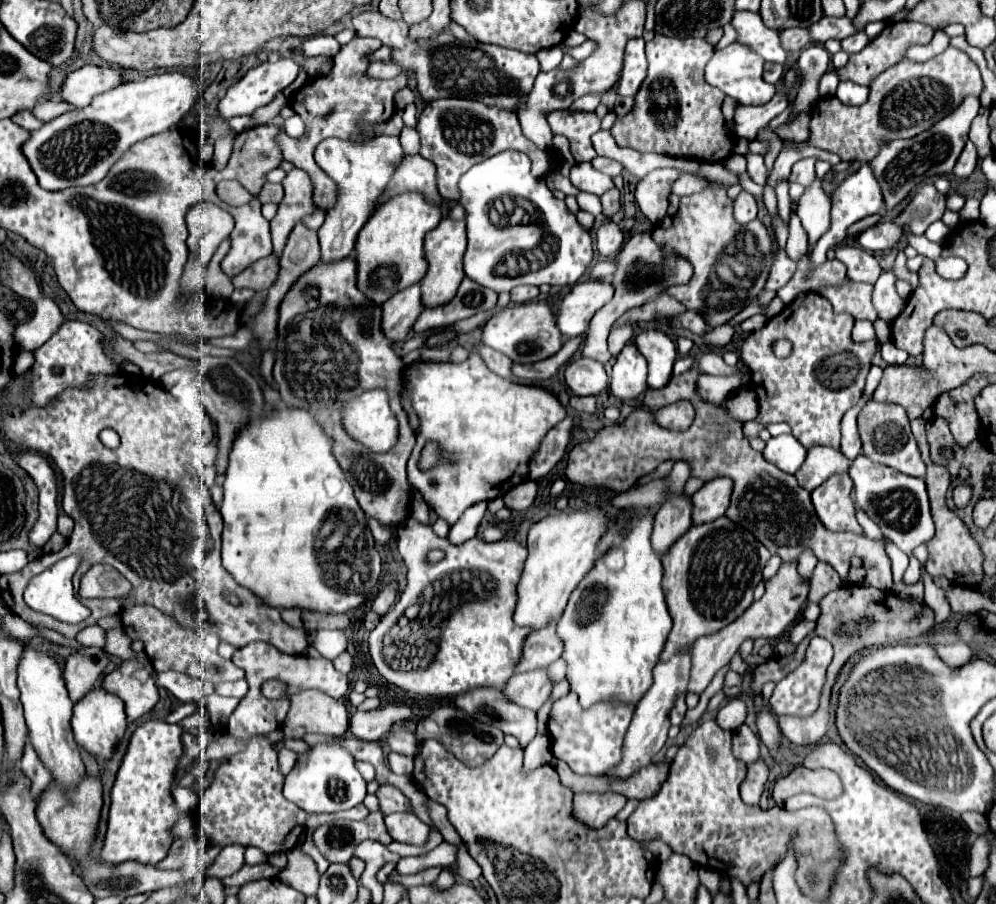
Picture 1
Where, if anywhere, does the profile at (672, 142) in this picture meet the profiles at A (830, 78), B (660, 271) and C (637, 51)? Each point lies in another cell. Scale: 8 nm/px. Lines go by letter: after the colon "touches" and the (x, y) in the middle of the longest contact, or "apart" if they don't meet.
A: apart
B: apart
C: touches (647, 69)

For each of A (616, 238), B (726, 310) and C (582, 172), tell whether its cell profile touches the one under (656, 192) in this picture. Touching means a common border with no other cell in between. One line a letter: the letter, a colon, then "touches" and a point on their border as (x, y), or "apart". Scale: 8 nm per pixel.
A: apart
B: touches (666, 211)
C: apart

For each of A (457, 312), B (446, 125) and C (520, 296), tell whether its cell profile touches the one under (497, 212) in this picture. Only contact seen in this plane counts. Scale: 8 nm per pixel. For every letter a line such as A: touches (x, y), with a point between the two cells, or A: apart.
A: touches (481, 284)
B: touches (492, 156)
C: touches (523, 285)

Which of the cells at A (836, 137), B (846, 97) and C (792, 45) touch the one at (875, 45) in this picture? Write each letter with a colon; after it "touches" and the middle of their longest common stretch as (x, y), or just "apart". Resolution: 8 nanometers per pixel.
A: touches (885, 70)
B: touches (855, 82)
C: apart

